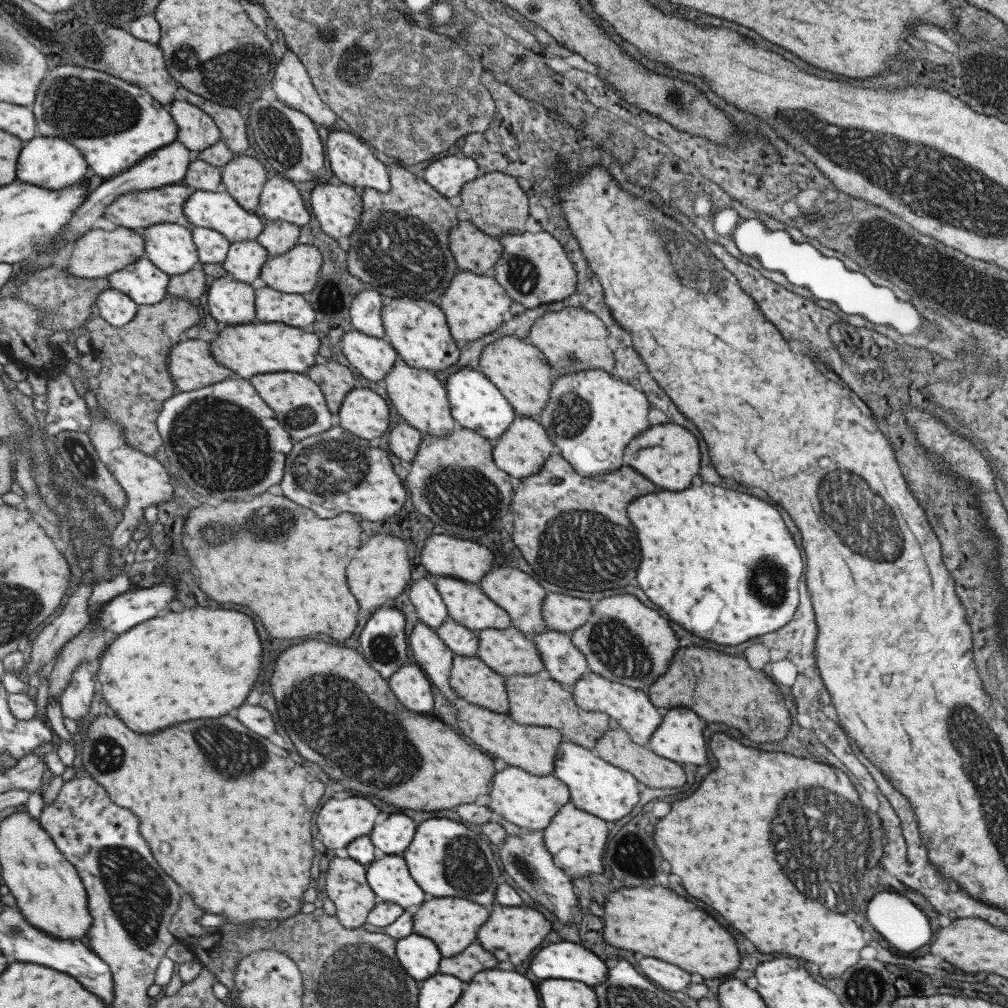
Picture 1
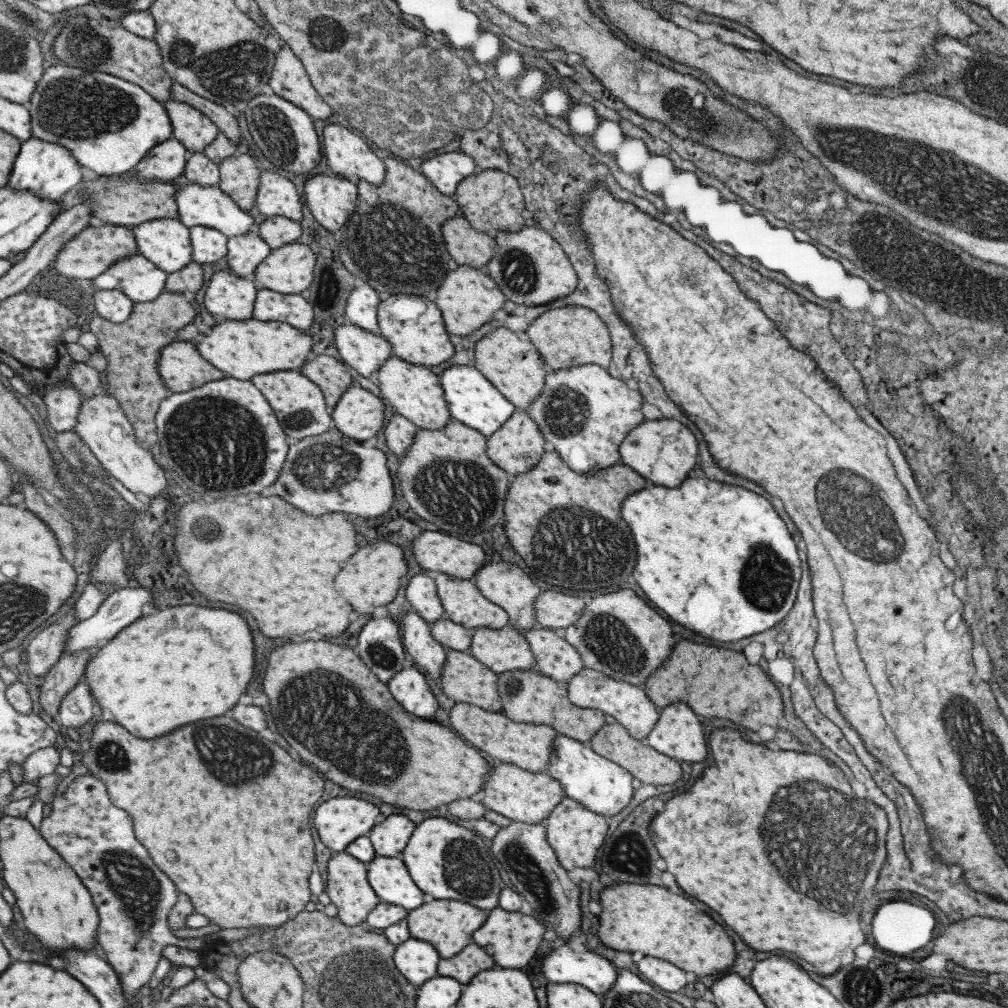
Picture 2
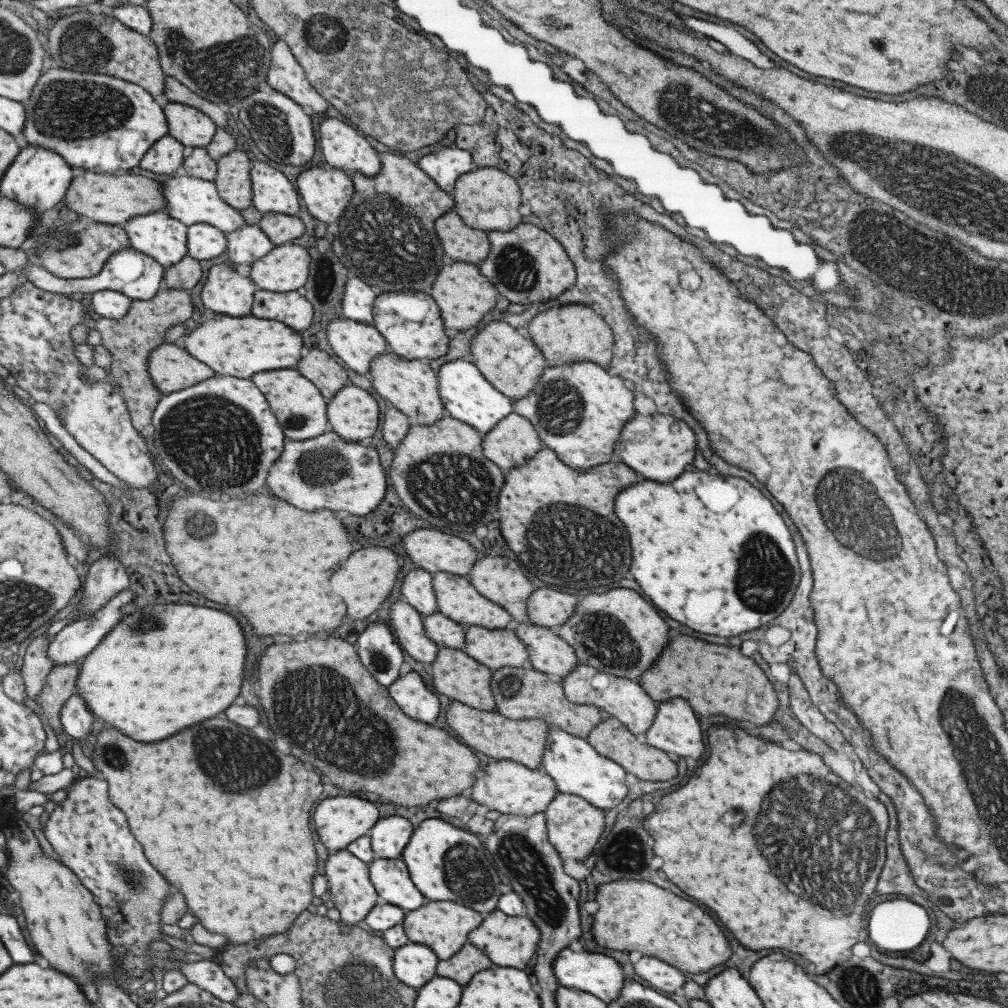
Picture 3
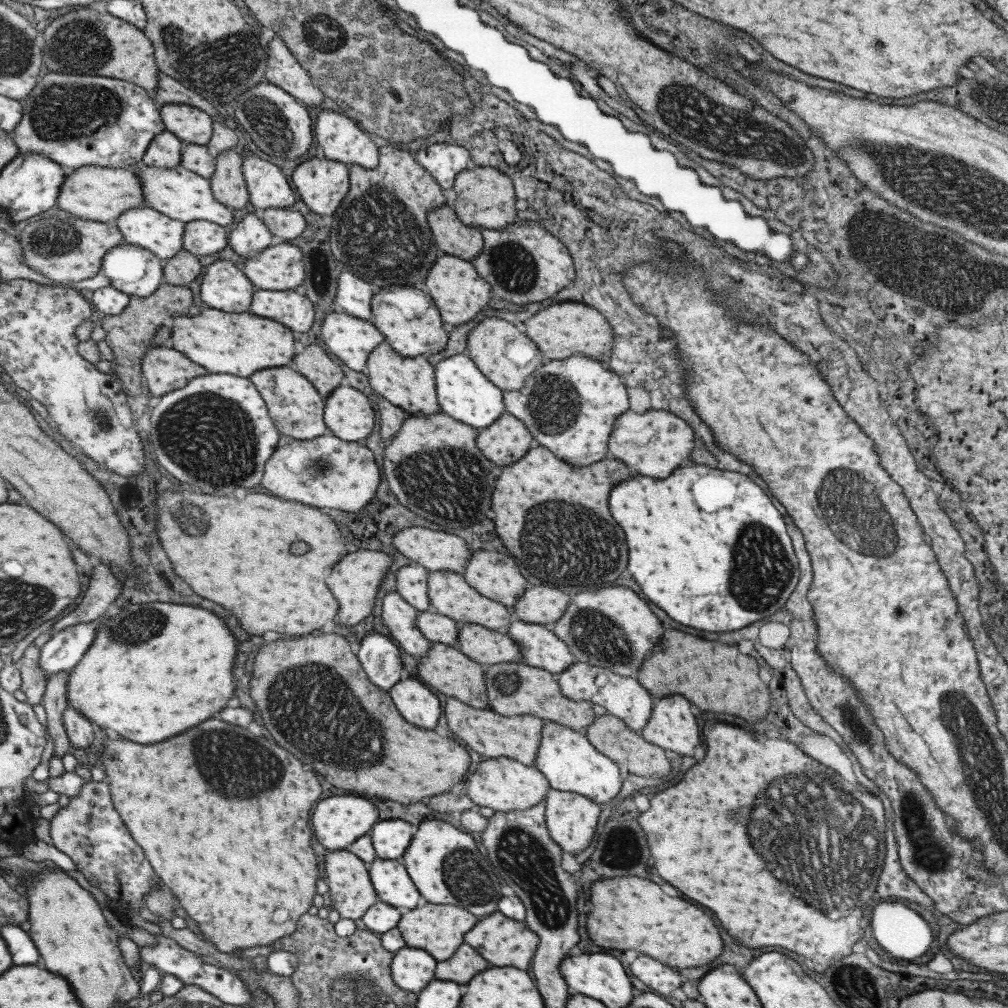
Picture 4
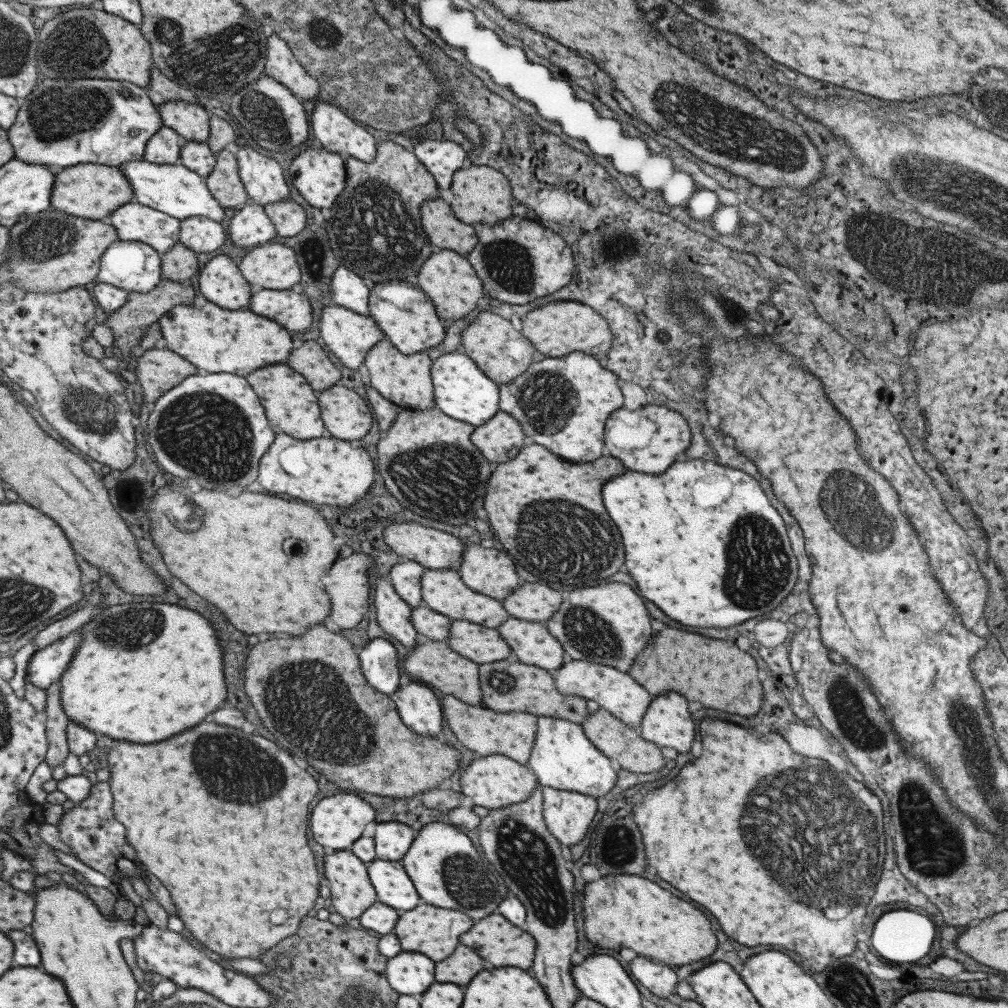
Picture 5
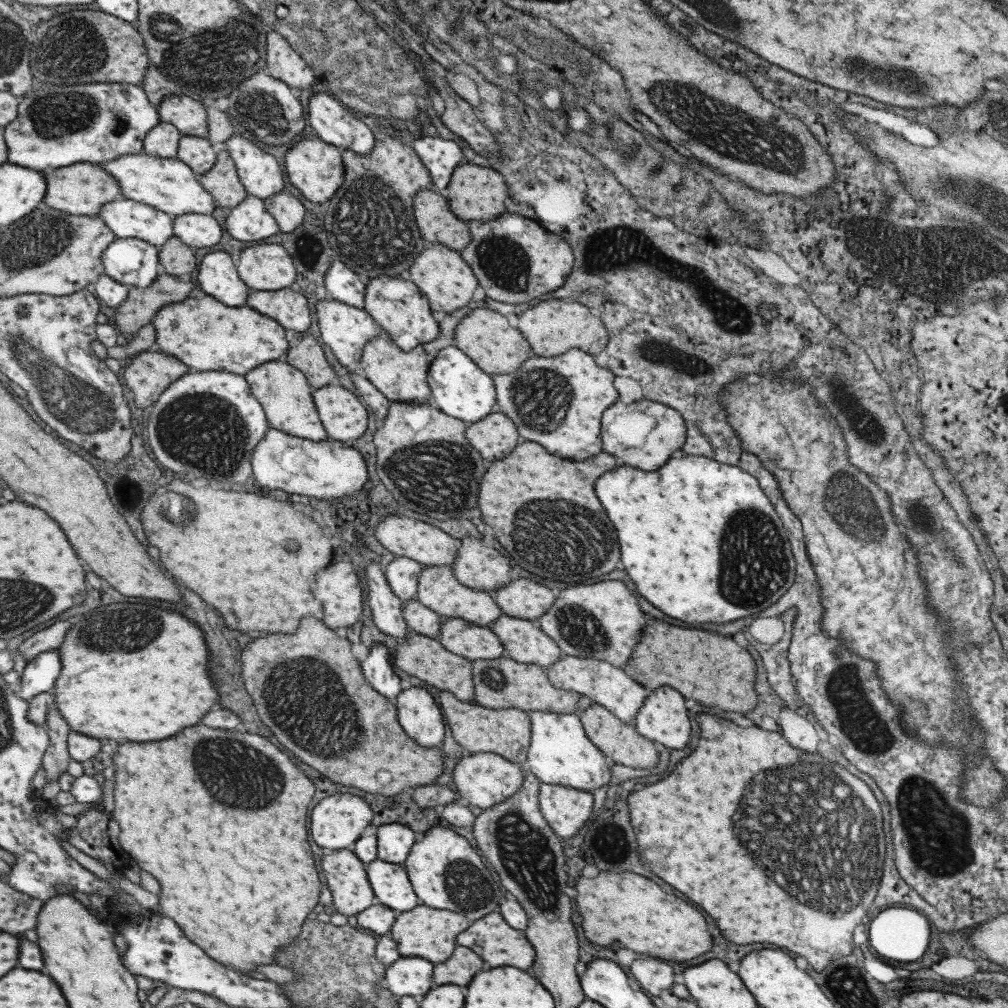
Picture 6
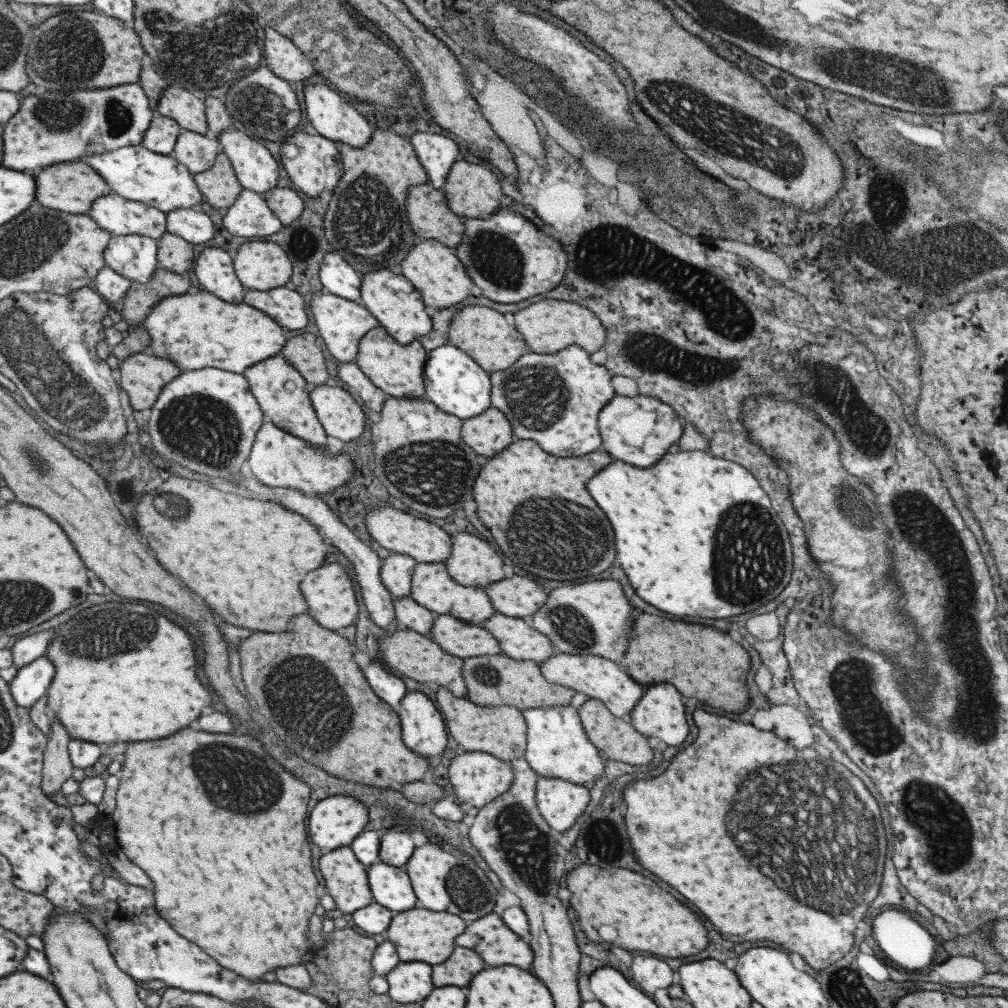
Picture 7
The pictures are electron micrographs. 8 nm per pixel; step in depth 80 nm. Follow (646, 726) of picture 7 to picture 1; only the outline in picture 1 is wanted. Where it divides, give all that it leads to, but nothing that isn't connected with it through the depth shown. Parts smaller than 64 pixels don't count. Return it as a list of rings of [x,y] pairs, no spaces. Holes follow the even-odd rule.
[[[671,708],[662,712],[661,722],[646,747],[671,762],[703,766],[707,762],[707,750],[699,718],[687,708]]]

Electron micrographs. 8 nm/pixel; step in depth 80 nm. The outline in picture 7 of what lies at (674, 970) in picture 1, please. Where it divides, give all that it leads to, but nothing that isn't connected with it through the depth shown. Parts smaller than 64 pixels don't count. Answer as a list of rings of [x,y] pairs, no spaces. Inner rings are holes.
[[[645,956],[632,958],[629,972],[631,972],[631,983],[648,995],[657,988],[667,988],[671,984],[671,974],[673,974],[665,962]]]

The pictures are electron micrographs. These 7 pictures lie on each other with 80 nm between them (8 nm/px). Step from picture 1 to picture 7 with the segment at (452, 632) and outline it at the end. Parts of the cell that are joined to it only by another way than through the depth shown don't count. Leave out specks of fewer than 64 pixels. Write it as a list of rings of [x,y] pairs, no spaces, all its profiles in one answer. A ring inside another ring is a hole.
[[[409,596],[392,599],[394,620],[401,624],[402,628],[429,636],[435,614],[416,604]]]

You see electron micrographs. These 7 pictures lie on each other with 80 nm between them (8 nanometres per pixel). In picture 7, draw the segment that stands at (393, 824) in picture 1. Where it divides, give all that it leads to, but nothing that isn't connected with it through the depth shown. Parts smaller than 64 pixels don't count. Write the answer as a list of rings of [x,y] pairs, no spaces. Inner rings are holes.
[[[387,828],[380,831],[378,860],[389,866],[403,868],[414,849],[408,831]]]

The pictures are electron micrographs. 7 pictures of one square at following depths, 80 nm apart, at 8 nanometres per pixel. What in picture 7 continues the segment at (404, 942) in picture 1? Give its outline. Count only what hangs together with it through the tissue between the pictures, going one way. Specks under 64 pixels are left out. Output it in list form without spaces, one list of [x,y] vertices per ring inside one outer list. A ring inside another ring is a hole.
[[[399,961],[384,978],[388,984],[387,994],[399,1004],[416,1003],[422,1001],[431,992],[434,987],[431,984],[432,966],[429,963],[421,961]]]

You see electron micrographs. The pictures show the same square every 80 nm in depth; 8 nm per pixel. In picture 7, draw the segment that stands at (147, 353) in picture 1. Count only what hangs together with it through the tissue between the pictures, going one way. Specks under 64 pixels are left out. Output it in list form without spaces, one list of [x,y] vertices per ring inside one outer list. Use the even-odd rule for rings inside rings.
[[[157,267],[145,284],[130,281],[130,287],[123,297],[122,319],[136,328],[146,317],[152,306],[166,296],[185,294],[189,278]]]

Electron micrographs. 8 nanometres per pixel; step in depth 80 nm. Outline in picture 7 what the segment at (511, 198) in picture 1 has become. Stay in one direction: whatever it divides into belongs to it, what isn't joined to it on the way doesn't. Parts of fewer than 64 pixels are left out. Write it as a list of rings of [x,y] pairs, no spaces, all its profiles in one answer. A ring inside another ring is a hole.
[[[461,157],[455,161],[449,169],[445,183],[443,183],[443,195],[449,210],[460,218],[487,218],[499,208],[499,196],[501,186],[497,177],[483,165],[469,163]]]

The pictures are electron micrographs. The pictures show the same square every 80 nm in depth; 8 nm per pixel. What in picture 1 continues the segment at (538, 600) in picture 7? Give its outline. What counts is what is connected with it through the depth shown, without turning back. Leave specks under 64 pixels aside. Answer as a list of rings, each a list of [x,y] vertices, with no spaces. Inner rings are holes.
[[[548,593],[541,603],[541,616],[545,628],[567,633],[583,626],[591,615],[591,603],[581,598]]]

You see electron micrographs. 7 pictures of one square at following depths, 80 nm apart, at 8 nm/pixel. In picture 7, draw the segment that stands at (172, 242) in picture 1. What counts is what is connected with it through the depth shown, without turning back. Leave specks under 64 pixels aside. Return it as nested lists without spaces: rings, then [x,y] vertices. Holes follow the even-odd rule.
[[[113,193],[96,198],[87,216],[111,235],[140,234],[157,241],[166,232],[166,214]]]

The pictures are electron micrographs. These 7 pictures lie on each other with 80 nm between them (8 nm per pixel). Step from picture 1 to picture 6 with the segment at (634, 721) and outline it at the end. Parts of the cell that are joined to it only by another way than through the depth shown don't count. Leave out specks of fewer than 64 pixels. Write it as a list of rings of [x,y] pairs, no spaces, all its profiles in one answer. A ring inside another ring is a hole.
[[[561,654],[557,662],[544,668],[544,671],[548,681],[555,688],[587,696],[592,703],[603,706],[615,718],[625,723],[633,722],[637,711],[647,698],[647,690],[643,686],[629,678],[621,668],[613,667],[607,662]]]

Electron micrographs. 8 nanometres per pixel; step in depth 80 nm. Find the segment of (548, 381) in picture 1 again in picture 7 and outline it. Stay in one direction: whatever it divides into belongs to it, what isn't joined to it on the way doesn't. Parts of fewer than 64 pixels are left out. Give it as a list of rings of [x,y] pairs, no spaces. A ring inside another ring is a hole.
[[[472,304],[455,313],[447,331],[448,342],[465,352],[486,373],[506,370],[523,354],[525,342],[519,332],[515,332],[503,318],[503,314],[495,312],[493,306]]]

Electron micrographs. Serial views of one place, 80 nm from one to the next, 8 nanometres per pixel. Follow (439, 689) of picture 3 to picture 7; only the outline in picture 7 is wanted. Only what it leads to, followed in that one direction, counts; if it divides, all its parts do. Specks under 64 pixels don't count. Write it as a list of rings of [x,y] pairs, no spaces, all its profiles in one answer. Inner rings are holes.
[[[398,628],[393,634],[385,634],[385,637],[382,638],[376,658],[387,670],[397,671],[417,682],[435,687],[445,687],[457,698],[465,698],[466,696],[465,681],[461,674],[463,659],[451,656],[441,650],[441,647],[428,636],[415,633],[406,628]]]

